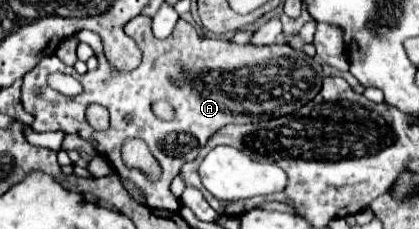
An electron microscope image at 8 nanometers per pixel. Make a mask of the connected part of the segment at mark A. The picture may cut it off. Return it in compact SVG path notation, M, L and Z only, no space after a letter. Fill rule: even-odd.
M146 16L132 18L124 26L124 32L142 50L142 62L136 70L116 72L104 56L100 36L82 30L76 36L80 42L90 44L96 52L100 64L98 70L80 76L74 68L64 66L58 58L44 58L24 76L22 104L30 114L34 114L34 122L30 124L34 132L62 130L66 134L82 136L84 140L94 144L100 156L104 156L120 176L130 178L146 194L146 202L152 208L164 208L170 212L176 212L180 208L178 198L170 192L170 182L186 162L198 156L198 150L208 144L208 138L212 138L216 130L226 124L248 124L284 116L308 104L322 88L322 64L316 58L294 50L288 44L238 46L228 40L200 38L194 26L190 26L186 20L178 20L174 32L168 38L158 40L152 34L150 18ZM50 72L64 72L74 76L82 84L84 92L68 98L52 90L46 84ZM170 76L180 80L182 86L176 88L168 80ZM156 100L166 100L174 106L174 122L156 120L150 110L152 102ZM90 104L100 104L110 112L108 130L98 132L88 124L84 112ZM138 108L142 112L142 118L138 118ZM126 138L142 138L150 146L150 152L154 154L154 158L158 158L158 164L162 168L158 180L150 180L144 172L122 172L120 146Z

